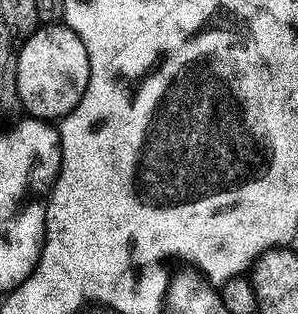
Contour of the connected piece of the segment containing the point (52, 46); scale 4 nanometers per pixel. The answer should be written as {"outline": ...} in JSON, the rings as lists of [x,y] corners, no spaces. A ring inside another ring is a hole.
{"outline":[[[64,22],[38,26],[23,45],[17,62],[17,88],[22,108],[32,118],[60,121],[79,105],[89,80],[87,49]]]}

